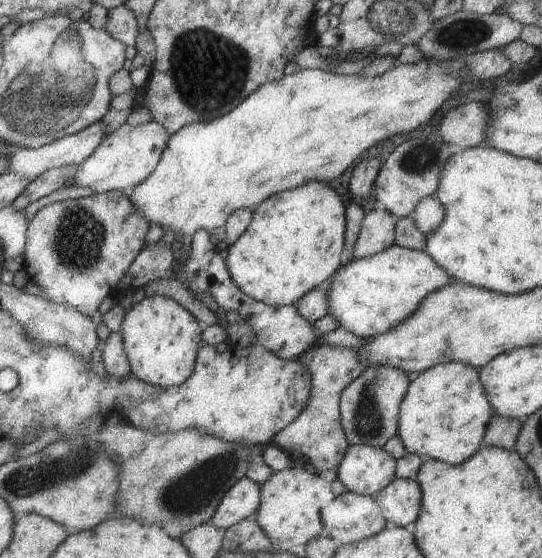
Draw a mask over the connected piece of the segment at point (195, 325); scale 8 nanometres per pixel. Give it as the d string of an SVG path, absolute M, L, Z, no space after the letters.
M161 291L151 297L140 295L125 313L120 328L132 374L137 379L151 385L175 387L182 384L193 373L198 349L204 343L201 337L204 326L190 311L182 307L176 300L164 296Z

